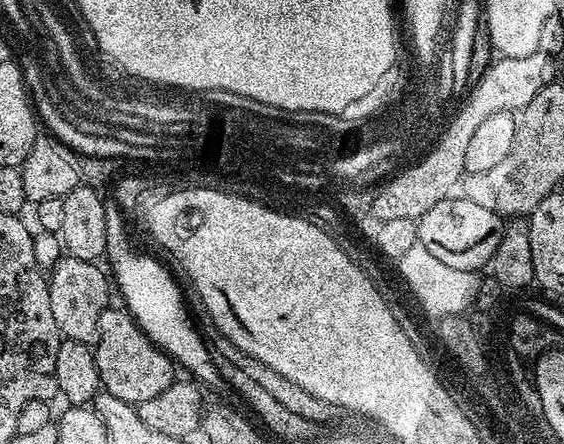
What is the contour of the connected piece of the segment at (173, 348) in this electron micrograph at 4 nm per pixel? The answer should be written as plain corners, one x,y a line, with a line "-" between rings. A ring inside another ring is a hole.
112,198
104,200
104,218
107,225
105,255
114,270
114,282
124,296
127,311
149,336
150,341
159,349
165,350
179,365
182,363
190,373
195,375
192,376
201,385
210,386
229,405
239,405
242,400
239,393
222,379
205,350
201,333
197,330
195,323
190,322
181,287
176,286
169,272
160,263
133,250
124,224
125,215

